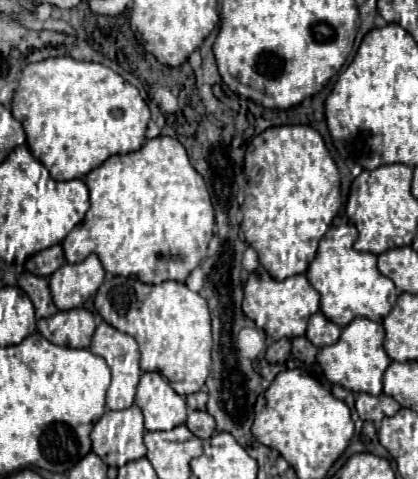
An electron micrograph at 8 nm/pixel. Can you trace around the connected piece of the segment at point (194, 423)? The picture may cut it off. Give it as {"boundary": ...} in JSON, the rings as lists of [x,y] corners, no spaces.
{"boundary":[[[190,411],[186,427],[194,435],[198,435],[200,439],[210,439],[210,435],[216,429],[216,423],[214,423],[214,417],[208,411]]]}

